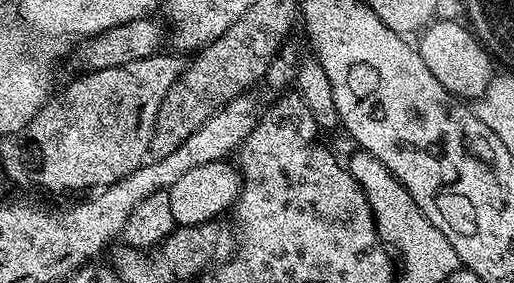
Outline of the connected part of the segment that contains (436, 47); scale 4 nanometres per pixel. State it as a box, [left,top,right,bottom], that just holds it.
[419,18,494,101]

